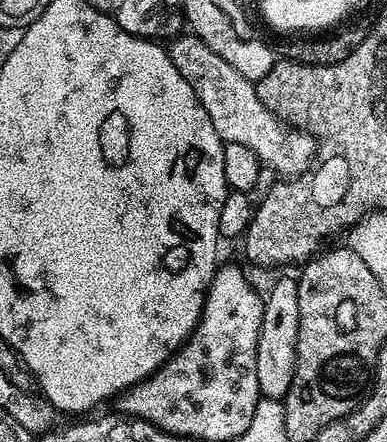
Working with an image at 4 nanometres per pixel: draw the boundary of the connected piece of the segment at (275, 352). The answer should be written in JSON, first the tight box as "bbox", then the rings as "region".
{"bbox":[258,279,298,400],"region":[[[280,279],[263,296],[264,313],[258,339],[258,385],[265,399],[283,400],[294,381],[298,345],[298,282]]]}

